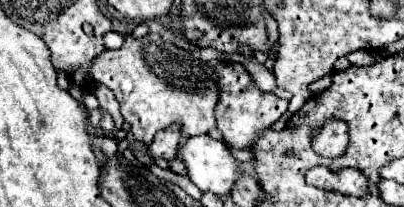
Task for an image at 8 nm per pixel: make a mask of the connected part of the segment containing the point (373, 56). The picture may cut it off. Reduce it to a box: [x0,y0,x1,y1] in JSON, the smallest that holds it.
[348,51,382,67]

